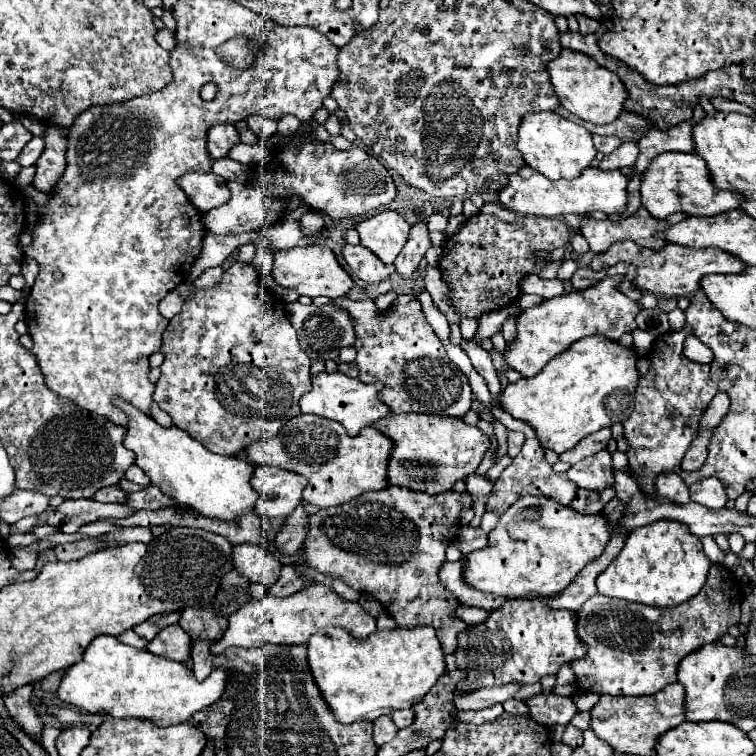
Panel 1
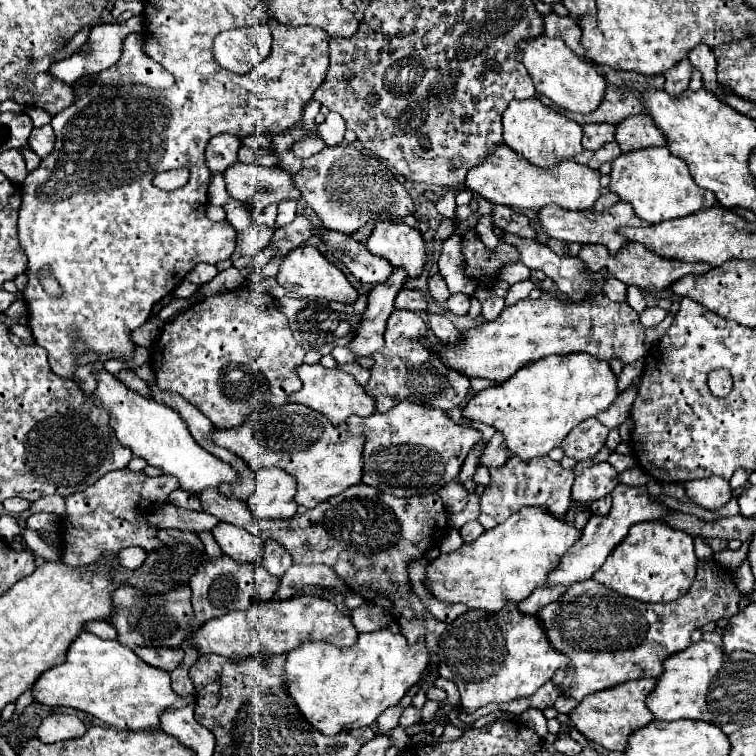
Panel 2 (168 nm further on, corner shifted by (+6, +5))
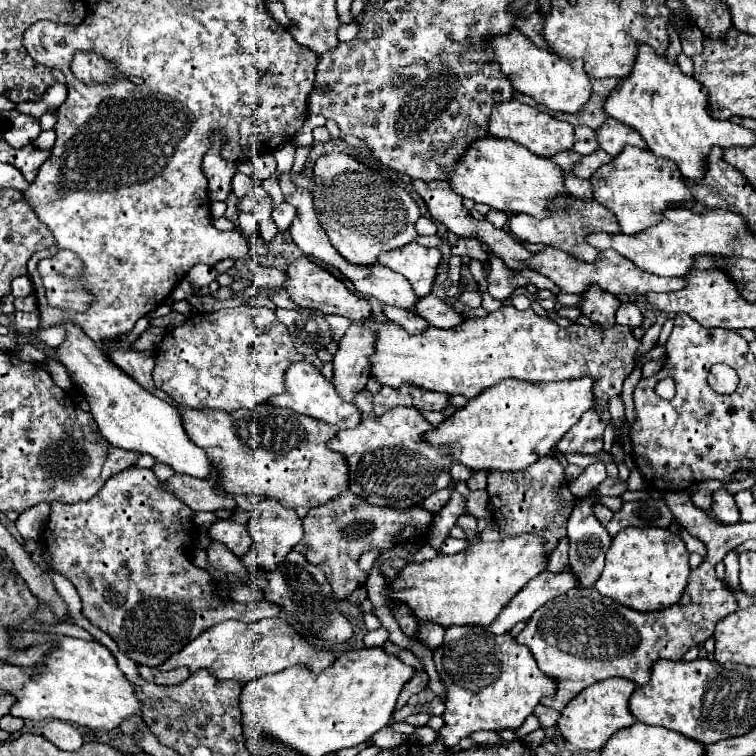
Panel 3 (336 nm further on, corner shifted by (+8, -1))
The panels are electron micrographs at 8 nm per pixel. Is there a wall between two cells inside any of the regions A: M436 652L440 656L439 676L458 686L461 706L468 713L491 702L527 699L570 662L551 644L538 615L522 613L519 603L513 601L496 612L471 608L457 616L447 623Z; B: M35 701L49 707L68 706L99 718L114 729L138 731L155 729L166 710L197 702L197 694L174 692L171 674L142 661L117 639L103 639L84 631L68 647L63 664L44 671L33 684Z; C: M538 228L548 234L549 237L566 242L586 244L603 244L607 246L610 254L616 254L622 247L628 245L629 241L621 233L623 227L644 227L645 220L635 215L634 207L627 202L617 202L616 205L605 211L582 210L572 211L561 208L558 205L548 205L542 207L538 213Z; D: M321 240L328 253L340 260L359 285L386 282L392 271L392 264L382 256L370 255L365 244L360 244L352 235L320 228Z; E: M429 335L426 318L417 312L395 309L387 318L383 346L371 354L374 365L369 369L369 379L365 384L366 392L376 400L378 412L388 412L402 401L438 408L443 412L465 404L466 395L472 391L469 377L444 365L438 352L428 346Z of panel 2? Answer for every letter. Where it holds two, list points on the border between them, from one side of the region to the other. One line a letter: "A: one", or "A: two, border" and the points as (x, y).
A: one
B: one
C: one
D: one
E: one

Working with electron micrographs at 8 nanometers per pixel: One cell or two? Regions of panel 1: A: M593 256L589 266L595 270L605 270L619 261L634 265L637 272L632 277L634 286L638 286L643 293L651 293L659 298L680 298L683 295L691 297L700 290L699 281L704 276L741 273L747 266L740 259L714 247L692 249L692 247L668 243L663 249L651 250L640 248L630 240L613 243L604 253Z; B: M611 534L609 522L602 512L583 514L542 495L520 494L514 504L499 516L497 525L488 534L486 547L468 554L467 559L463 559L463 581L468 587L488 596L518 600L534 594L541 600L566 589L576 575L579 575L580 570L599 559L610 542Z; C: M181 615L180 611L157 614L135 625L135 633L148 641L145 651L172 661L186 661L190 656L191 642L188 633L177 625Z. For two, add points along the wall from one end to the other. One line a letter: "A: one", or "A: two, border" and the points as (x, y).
A: one
B: one
C: two, border (176, 624), (166, 626), (148, 642)

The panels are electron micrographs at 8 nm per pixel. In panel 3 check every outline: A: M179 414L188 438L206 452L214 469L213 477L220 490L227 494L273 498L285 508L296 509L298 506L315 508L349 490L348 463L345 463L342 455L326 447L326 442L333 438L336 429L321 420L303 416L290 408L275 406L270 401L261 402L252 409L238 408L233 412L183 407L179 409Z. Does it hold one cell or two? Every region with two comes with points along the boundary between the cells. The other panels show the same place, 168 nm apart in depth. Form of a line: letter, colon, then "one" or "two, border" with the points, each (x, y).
A: one

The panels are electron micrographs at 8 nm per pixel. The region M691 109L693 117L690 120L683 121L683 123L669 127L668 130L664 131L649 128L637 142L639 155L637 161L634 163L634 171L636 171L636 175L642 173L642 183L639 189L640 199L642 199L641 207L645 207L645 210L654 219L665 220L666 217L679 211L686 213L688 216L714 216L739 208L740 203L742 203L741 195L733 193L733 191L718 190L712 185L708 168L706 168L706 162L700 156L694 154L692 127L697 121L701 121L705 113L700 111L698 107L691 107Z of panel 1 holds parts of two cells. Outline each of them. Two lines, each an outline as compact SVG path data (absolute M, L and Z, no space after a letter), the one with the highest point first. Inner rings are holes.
M691 107L693 117L668 130L649 128L638 140L639 155L634 163L636 175L646 170L652 159L667 152L694 153L692 140L693 125L701 121L704 112L698 107Z
M667 152L657 155L642 172L639 192L641 207L658 220L665 220L679 211L695 217L719 215L739 208L742 203L741 195L718 190L712 185L706 162L694 153Z

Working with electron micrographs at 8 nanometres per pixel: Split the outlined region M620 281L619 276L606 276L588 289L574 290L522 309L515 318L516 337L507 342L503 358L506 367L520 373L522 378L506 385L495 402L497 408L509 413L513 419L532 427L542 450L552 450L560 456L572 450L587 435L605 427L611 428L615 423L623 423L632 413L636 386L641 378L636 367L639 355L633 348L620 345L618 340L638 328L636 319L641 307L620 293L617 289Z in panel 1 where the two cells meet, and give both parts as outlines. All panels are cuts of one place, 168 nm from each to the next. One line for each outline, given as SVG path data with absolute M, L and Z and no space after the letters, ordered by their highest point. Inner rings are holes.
M619 276L604 277L593 287L574 290L563 295L542 300L534 307L522 309L515 319L516 337L507 342L504 363L509 370L517 371L522 378L533 377L549 361L568 350L568 347L591 335L603 335L618 342L625 333L638 328L636 319L641 307L638 302L626 297L617 289Z
M591 335L551 359L533 377L506 385L495 402L513 419L532 427L542 450L552 450L560 456L587 435L628 419L641 378L636 367L638 359L633 348L623 347L603 335Z

